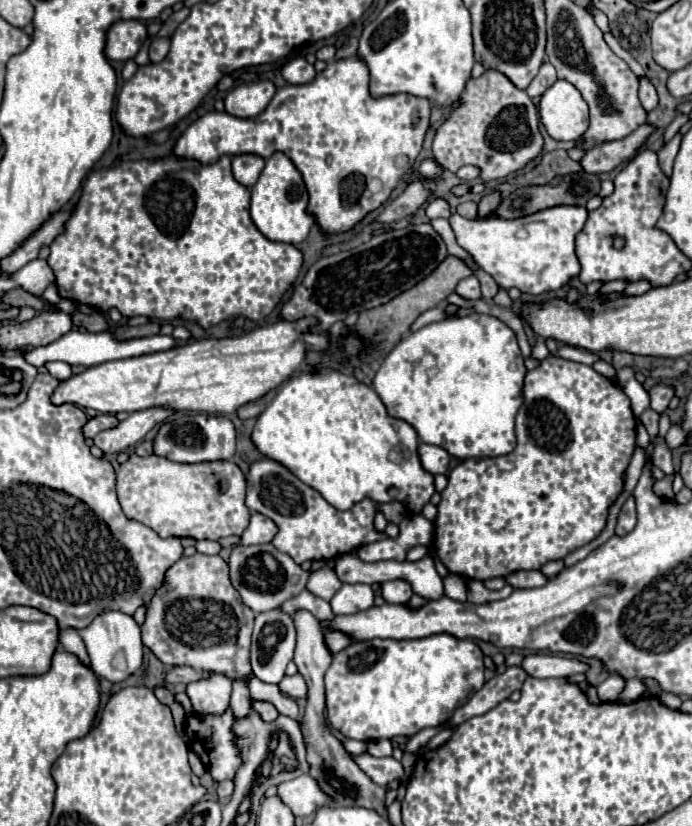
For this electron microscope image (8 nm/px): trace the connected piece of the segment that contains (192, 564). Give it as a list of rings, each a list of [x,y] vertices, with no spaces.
[[[182,556],[166,572],[164,586],[152,598],[142,626],[142,642],[168,666],[192,666],[228,676],[230,680],[248,682],[252,700],[272,702],[280,714],[298,716],[298,706],[284,696],[278,686],[268,686],[252,676],[248,648],[254,626],[254,612],[244,606],[240,594],[228,578],[228,564],[220,556]]]

